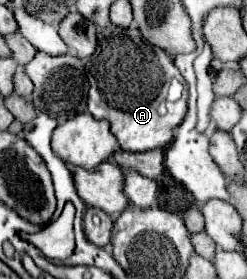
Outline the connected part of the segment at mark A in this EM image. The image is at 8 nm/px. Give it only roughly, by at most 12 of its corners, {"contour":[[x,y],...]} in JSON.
{"contour":[[136,27],[100,29],[88,111],[124,151],[164,149],[188,91]]}

